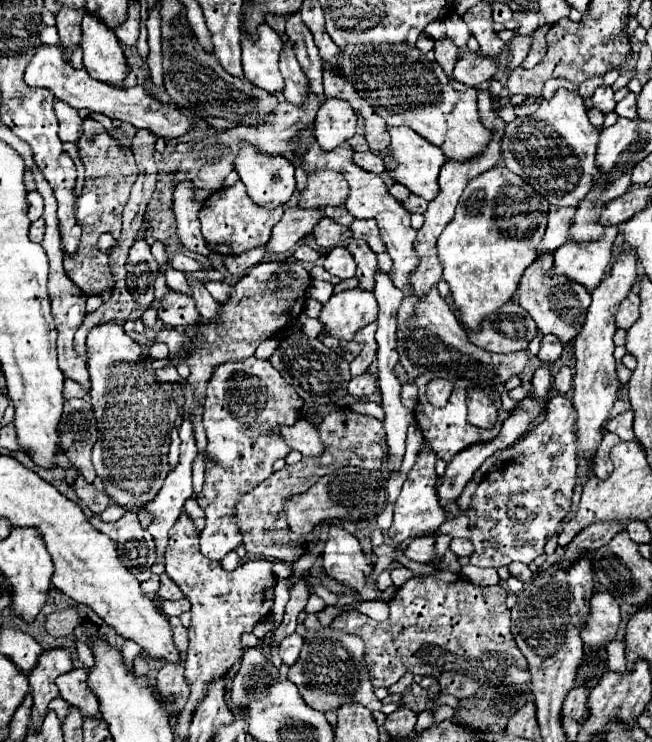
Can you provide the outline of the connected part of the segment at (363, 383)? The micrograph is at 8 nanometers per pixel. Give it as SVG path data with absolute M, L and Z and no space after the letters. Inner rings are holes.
M364 373L360 377L352 377L352 381L348 383L348 393L358 399L362 399L374 391L376 391L376 379L370 373Z

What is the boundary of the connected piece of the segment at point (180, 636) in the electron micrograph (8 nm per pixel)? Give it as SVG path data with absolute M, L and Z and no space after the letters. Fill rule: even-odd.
M172 617L170 619L170 625L172 625L172 631L174 631L174 641L176 641L176 647L180 651L186 651L188 649L188 635L186 635L186 627L180 623L178 617Z

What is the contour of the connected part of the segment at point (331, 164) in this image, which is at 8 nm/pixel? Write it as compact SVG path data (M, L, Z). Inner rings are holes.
M316 139L312 141L312 147L308 149L308 155L304 155L304 167L308 167L308 171L312 169L334 169L340 171L344 175L344 179L350 185L350 201L346 203L346 209L350 213L354 213L356 219L376 219L378 227L380 227L380 235L384 239L386 251L392 257L394 265L390 269L390 279L392 283L404 293L404 295L412 295L412 285L410 285L410 275L416 271L418 267L418 255L414 251L414 239L416 239L416 231L410 227L410 213L402 207L402 203L398 203L390 193L388 187L384 183L384 179L380 175L372 175L368 171L360 171L360 167L356 167L352 163L352 147L346 143L334 151L322 151L320 145L316 143Z

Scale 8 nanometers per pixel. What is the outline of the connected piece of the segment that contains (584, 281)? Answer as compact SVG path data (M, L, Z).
M610 225L608 231L604 231L604 239L600 239L600 243L564 243L554 253L552 275L564 275L566 279L592 291L606 275L612 241L616 235L618 227Z

